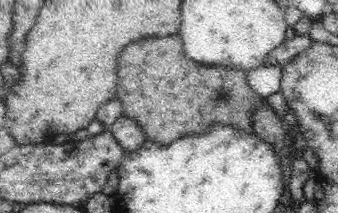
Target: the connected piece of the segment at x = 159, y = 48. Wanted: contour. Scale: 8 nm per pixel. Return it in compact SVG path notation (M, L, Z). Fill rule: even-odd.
M168 36L138 40L122 50L122 54L118 56L118 100L124 106L124 114L140 124L146 140L170 144L178 140L178 136L202 134L214 122L232 126L239 132L254 133L252 116L256 114L255 108L265 99L252 90L246 72L242 69L198 66L184 56L180 36Z

